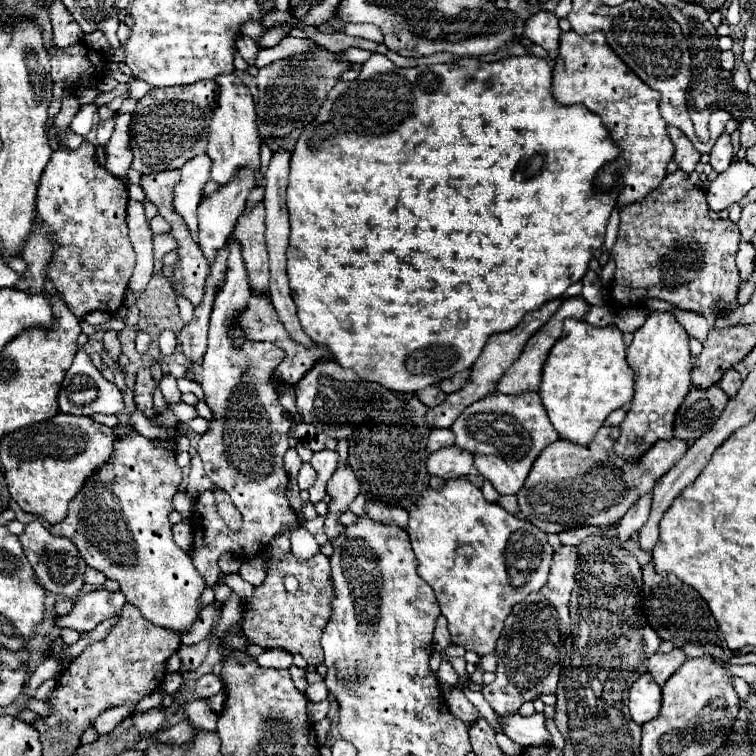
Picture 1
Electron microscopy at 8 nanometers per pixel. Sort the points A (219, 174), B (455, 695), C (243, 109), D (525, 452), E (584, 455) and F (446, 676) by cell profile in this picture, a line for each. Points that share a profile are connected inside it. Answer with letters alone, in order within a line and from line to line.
A C
B
D
E
F

